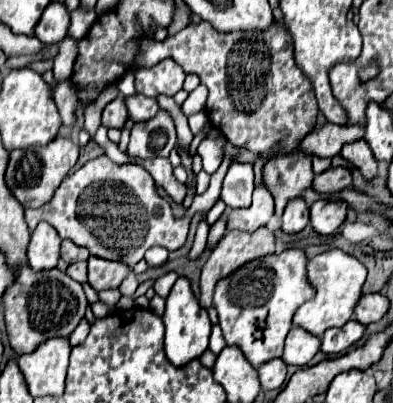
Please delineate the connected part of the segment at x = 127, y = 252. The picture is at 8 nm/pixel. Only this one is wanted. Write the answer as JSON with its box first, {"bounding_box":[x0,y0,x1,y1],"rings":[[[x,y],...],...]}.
{"bounding_box":[25,138,243,268],"rings":[[[224,138],[224,157],[221,166],[211,175],[207,191],[196,195],[184,217],[173,218],[171,204],[155,192],[151,174],[133,164],[117,166],[107,156],[89,160],[83,168],[69,174],[57,188],[51,202],[41,208],[25,208],[25,222],[33,232],[39,222],[49,222],[61,240],[71,240],[77,246],[85,246],[91,256],[123,262],[133,268],[151,246],[163,246],[169,252],[179,250],[189,231],[189,224],[196,212],[208,212],[220,197],[223,179],[231,164],[233,154],[243,148],[235,148]]]}

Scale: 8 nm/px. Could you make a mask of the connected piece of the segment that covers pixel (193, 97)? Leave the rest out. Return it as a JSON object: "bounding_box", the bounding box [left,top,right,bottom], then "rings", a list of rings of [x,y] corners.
{"bounding_box":[183,84,208,116],"rings":[[[200,84],[193,92],[190,92],[185,104],[183,104],[183,112],[185,116],[203,112],[206,109],[206,101],[208,97],[208,89],[203,84]]]}

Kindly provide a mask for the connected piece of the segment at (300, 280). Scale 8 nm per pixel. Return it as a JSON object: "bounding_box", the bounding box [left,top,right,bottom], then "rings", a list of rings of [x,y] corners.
{"bounding_box":[213,250,315,368],"rings":[[[283,250],[267,258],[257,258],[241,266],[229,278],[223,278],[213,296],[213,306],[219,314],[219,326],[227,346],[237,346],[253,368],[281,358],[283,342],[291,330],[291,318],[297,308],[315,294],[307,286],[307,258],[303,250]]]}

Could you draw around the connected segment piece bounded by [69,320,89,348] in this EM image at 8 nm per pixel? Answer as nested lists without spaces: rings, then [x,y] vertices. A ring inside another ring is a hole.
[[[85,320],[85,322],[79,324],[79,326],[75,328],[75,332],[69,336],[69,344],[71,344],[71,348],[83,344],[83,340],[87,338],[87,334],[89,334],[89,324],[87,324],[87,320]]]

